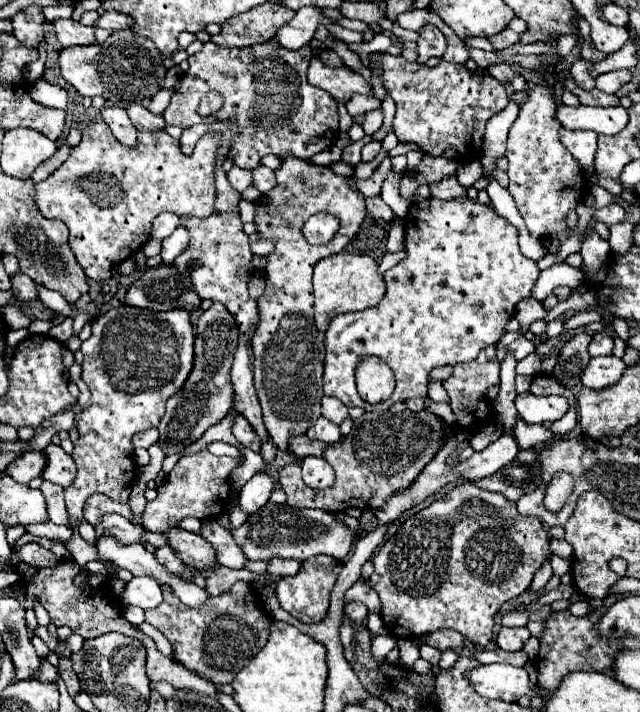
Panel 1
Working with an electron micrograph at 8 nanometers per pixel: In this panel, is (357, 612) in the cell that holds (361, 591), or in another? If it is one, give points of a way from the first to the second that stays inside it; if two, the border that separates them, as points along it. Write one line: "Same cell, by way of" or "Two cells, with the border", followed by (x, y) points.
Two cells, with the border (344, 604), (347, 604), (351, 601), (358, 601), (360, 603), (364, 603), (364, 605), (366, 605), (368, 609), (368, 613)

